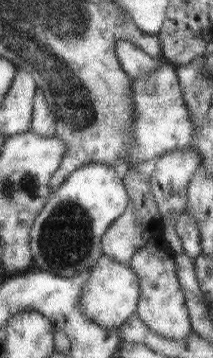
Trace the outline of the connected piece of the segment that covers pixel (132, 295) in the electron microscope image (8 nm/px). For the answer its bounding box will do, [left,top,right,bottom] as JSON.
[85,254,143,328]

